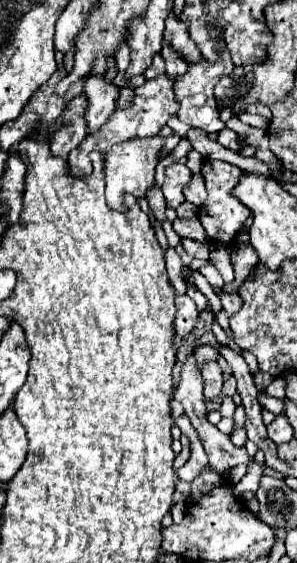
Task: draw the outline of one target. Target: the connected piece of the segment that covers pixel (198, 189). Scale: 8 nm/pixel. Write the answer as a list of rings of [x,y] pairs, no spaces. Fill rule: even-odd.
[[[194,173],[190,177],[190,183],[184,187],[186,201],[194,205],[202,205],[206,201],[206,189],[204,189],[204,177],[200,173]]]

